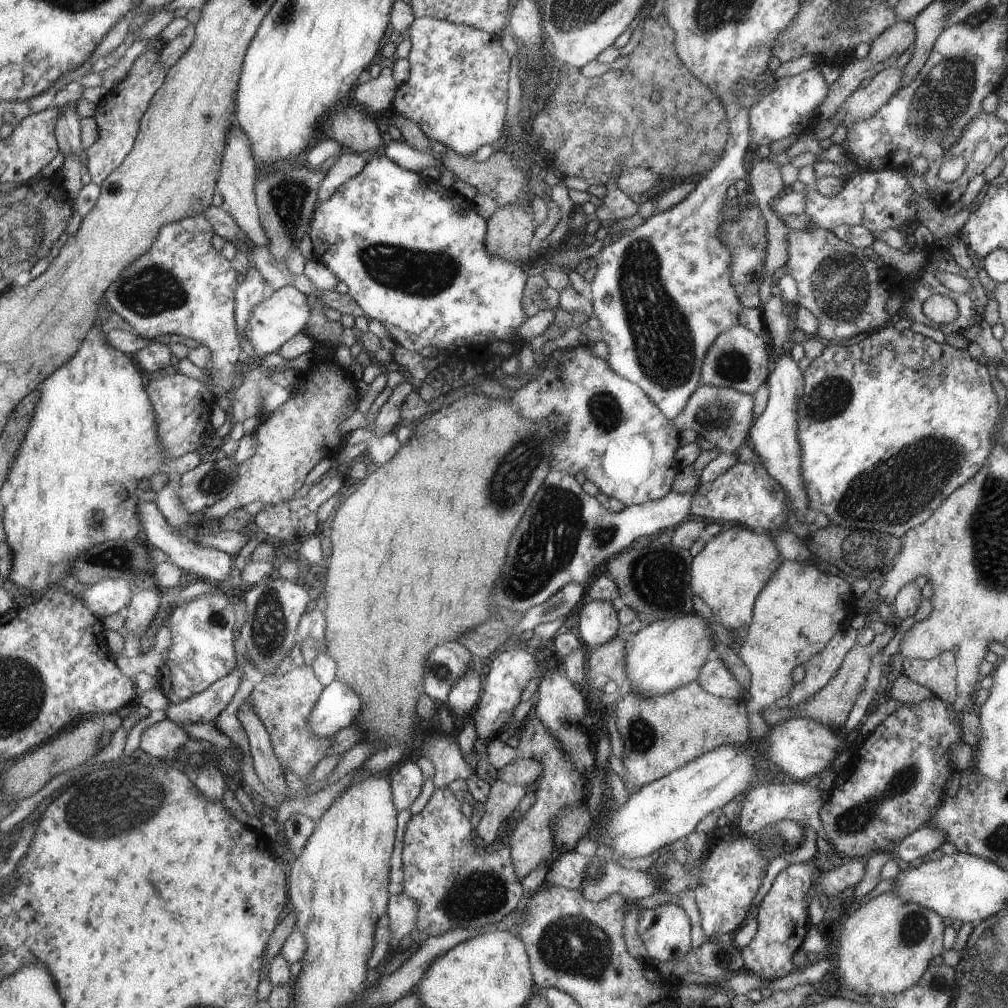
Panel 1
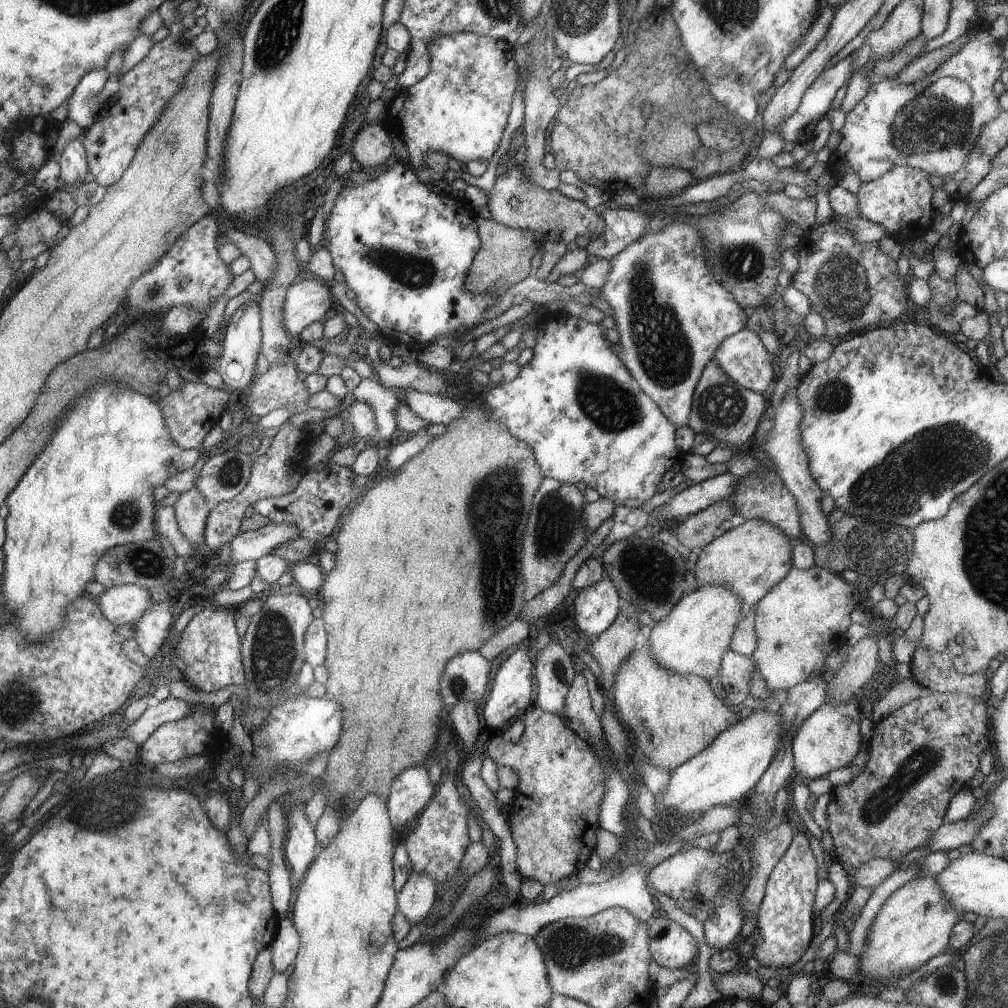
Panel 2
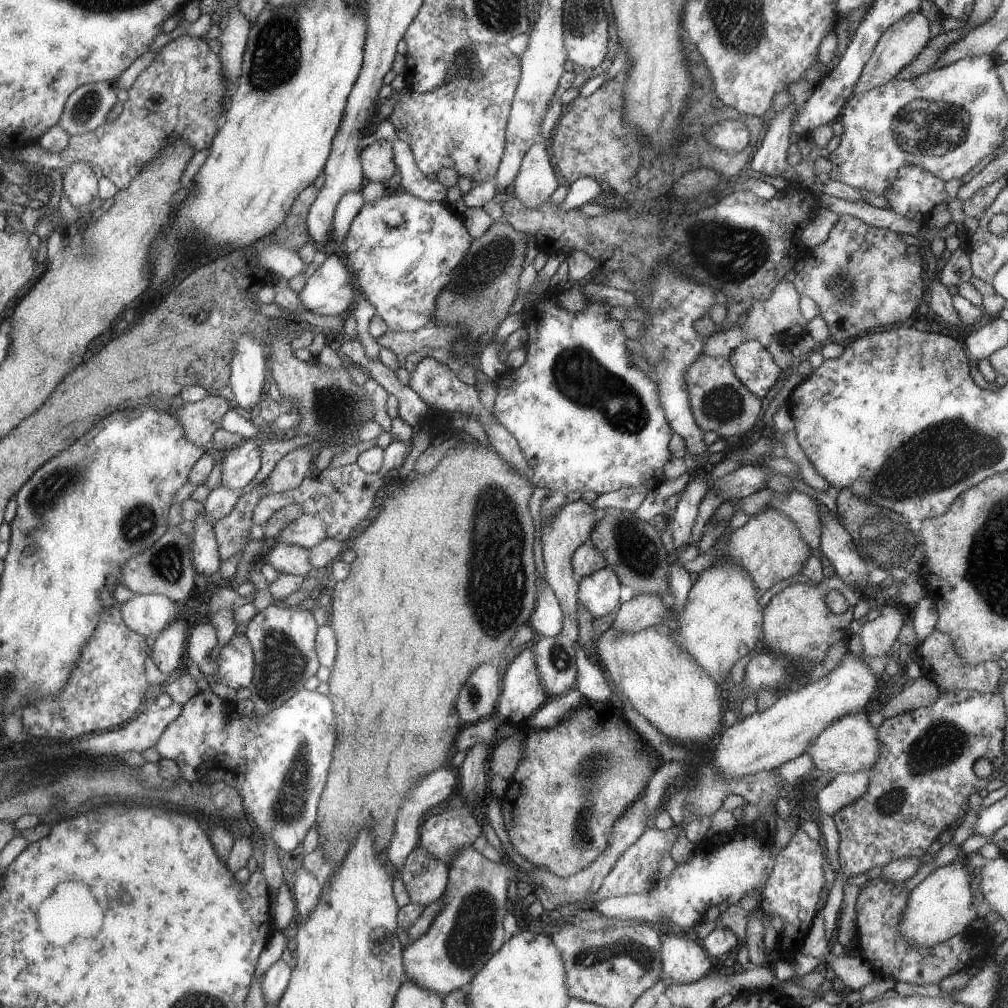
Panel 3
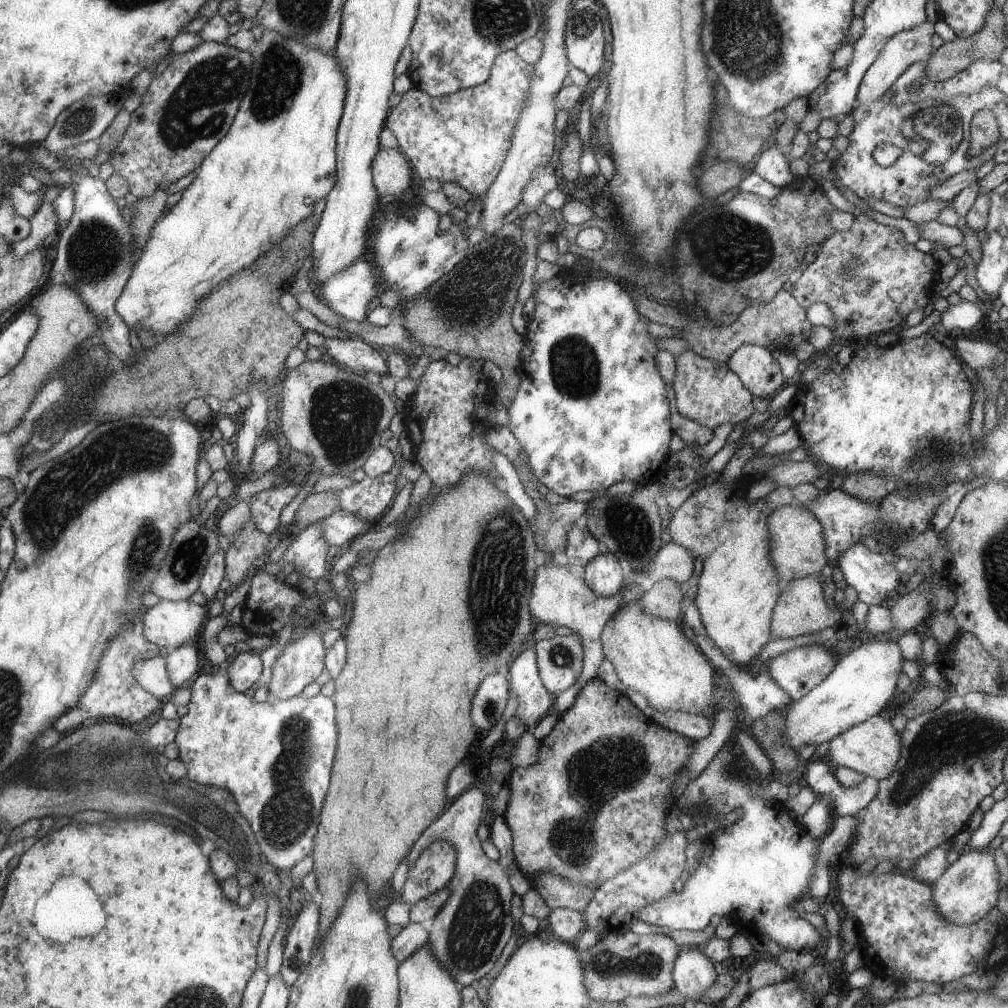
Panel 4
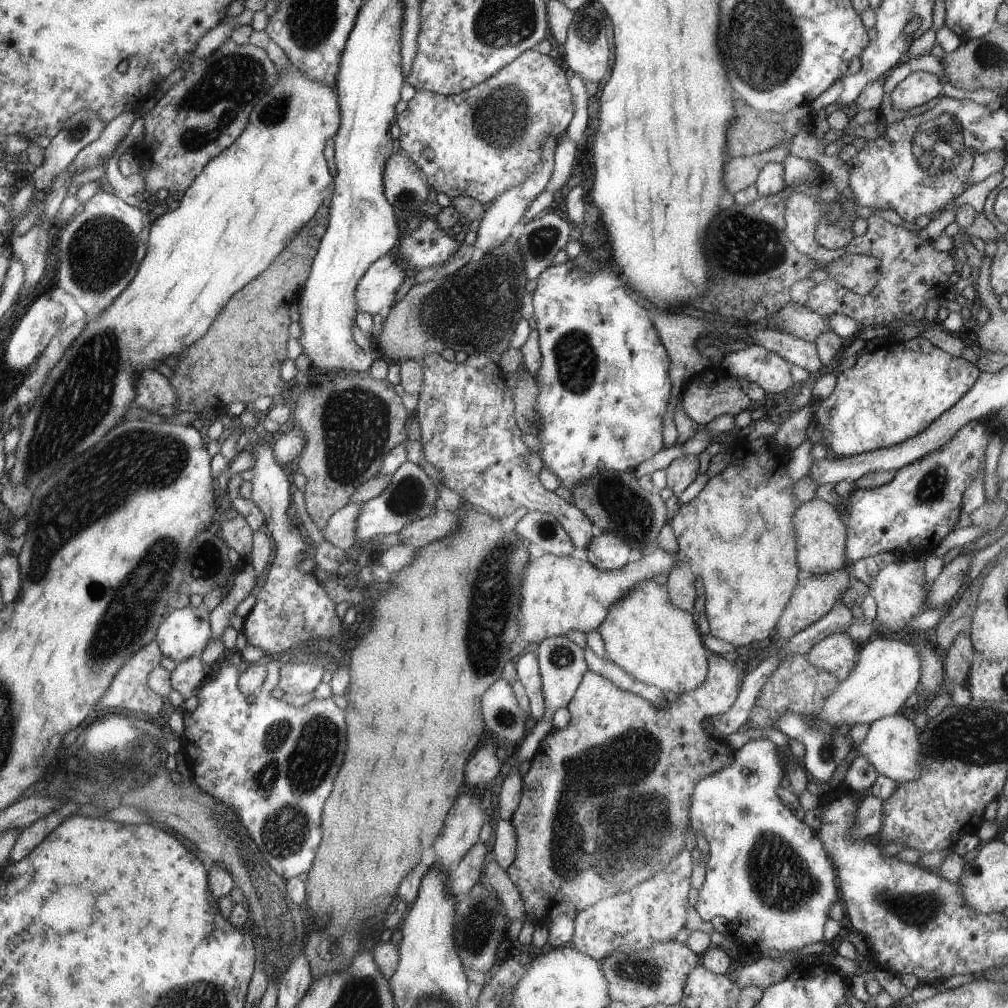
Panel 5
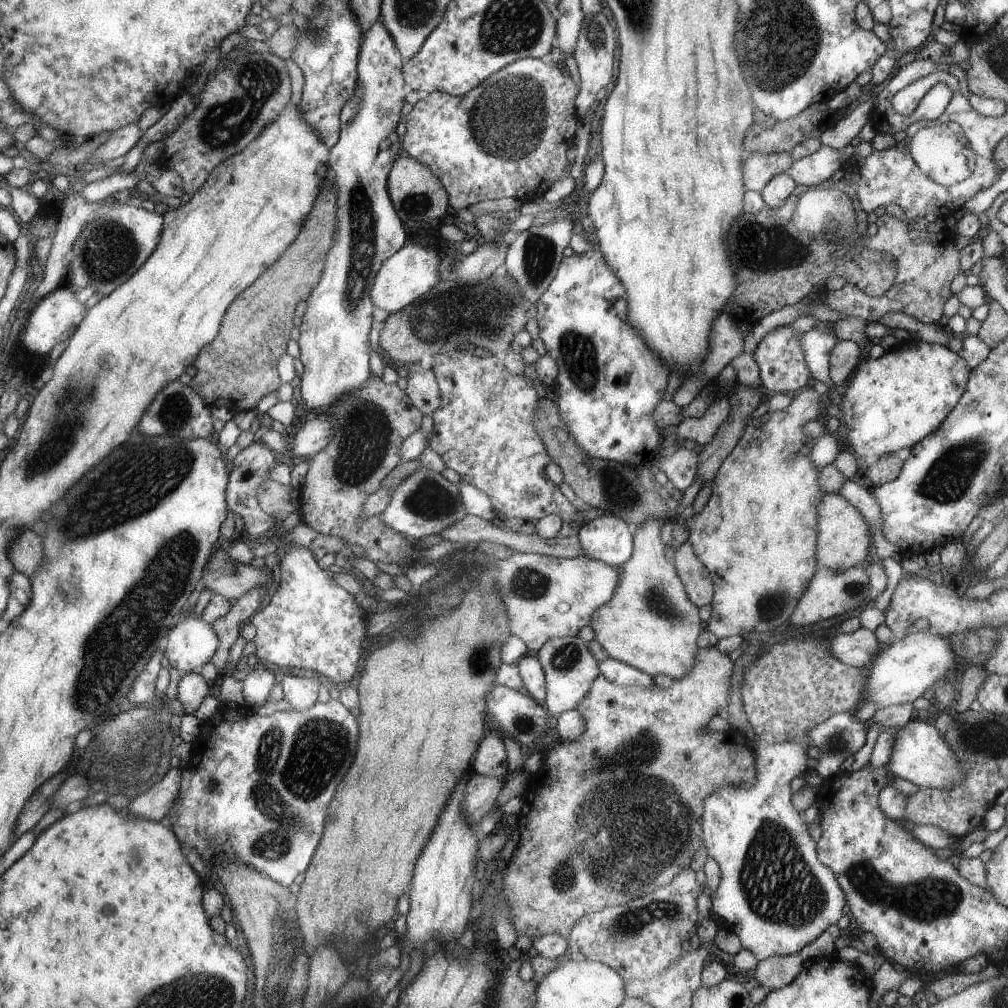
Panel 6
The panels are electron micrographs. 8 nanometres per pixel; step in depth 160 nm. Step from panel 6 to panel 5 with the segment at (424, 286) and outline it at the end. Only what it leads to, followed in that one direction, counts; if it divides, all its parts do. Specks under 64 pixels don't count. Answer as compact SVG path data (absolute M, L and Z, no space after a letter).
M395 254L378 259L359 281L355 293L359 312L369 312L373 316L388 311L396 303L396 292L408 276L411 273Z

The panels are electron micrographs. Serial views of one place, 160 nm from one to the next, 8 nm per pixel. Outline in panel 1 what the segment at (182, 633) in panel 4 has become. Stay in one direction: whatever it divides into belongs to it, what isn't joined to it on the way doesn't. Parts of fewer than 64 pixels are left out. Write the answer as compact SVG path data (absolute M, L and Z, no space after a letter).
M104 579L90 585L80 597L94 615L104 619L122 612L130 604L134 589L126 579Z

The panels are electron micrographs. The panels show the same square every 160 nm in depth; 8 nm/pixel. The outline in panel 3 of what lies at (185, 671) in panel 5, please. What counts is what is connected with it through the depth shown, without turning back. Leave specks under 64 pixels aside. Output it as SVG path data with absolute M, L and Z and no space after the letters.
M178 619L155 638L152 658L162 674L175 678L182 672L184 652L187 652L188 624Z

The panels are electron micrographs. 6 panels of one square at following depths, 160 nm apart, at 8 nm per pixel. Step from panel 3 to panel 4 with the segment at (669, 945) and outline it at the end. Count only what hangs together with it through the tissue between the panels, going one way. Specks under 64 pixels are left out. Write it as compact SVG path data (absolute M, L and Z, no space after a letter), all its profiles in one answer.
M682 949L673 968L674 990L684 999L684 1006L693 1007L703 1000L704 993L716 980L714 962L698 949Z

